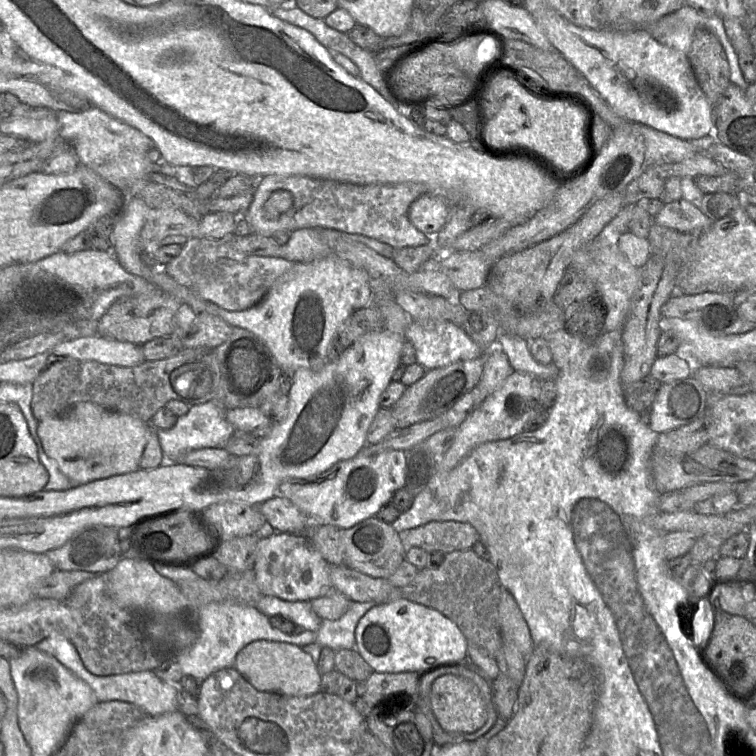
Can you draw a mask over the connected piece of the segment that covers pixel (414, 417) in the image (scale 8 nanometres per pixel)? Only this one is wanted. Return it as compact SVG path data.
M479 357L428 370L420 380L407 387L399 400L390 408L397 429L433 419L448 411L466 393L479 385L483 368L484 359Z

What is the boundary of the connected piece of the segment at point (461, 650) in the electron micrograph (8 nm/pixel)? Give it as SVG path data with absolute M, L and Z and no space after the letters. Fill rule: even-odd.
M403 598L371 608L356 627L355 650L375 672L429 671L463 662L468 641L456 623L439 611Z

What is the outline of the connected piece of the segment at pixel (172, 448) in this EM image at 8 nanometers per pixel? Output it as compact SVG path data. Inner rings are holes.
M213 400L190 406L189 411L177 417L175 425L167 430L156 429L165 462L175 463L185 452L201 448L224 448L230 436L236 431L226 419L225 408Z

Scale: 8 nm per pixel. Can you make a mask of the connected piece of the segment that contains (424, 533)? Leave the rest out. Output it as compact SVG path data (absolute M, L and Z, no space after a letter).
M458 521L429 522L398 534L405 552L417 547L428 553L447 554L457 550L472 549L480 539L472 525Z

